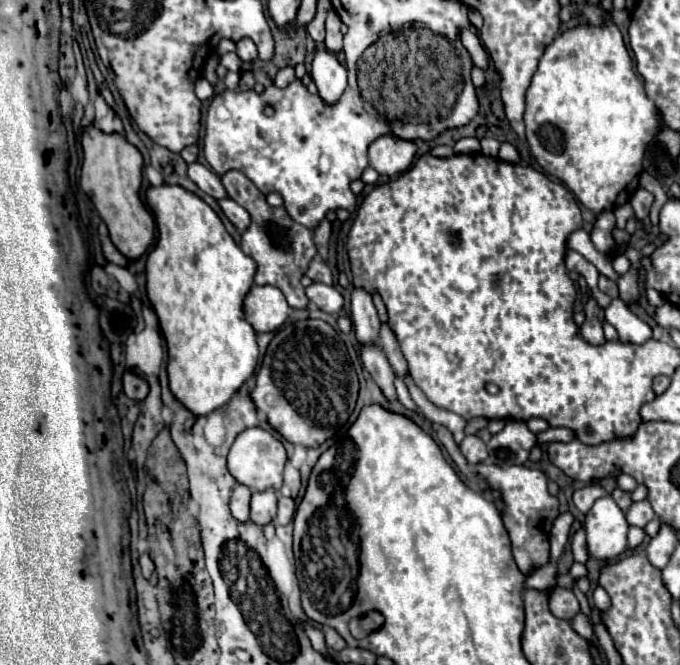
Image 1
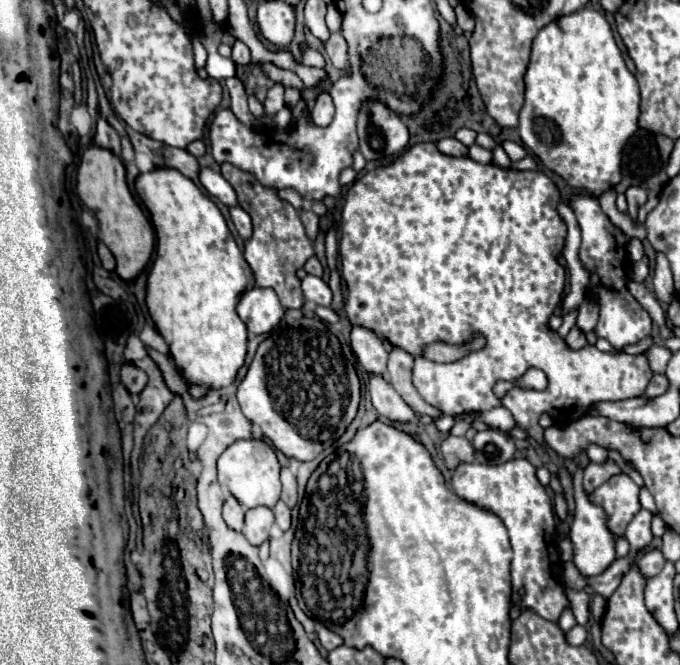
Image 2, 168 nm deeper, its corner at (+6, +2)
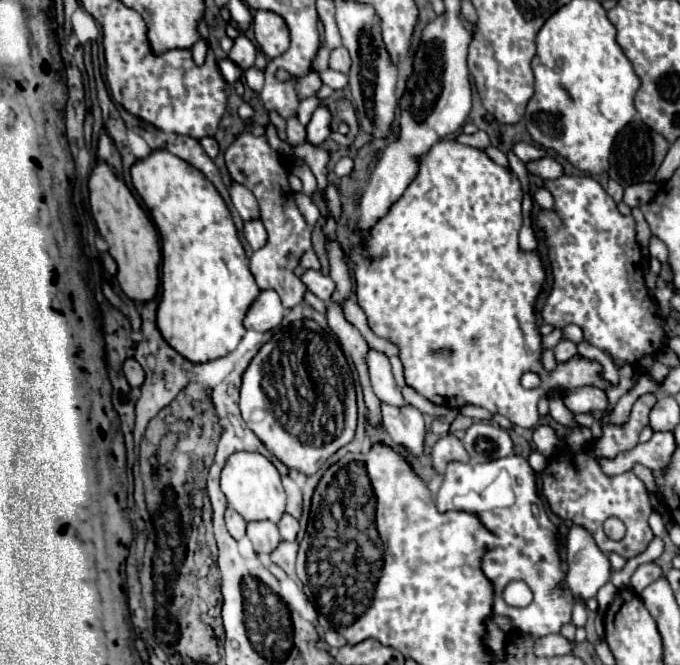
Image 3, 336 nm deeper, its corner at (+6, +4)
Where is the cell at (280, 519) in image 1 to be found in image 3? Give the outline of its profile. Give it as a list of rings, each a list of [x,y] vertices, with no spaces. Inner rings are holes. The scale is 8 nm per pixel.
[[[284,514],[284,518],[280,520],[278,528],[280,528],[282,540],[286,540],[286,542],[294,542],[294,540],[296,540],[296,534],[298,534],[298,530],[300,530],[298,520],[296,520],[296,518],[292,518],[290,514]]]

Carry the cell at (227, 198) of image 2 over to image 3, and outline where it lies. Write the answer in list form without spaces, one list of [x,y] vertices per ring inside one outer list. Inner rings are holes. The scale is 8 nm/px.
[[[232,182],[232,186],[230,186],[230,196],[232,196],[232,202],[234,202],[234,206],[236,206],[236,210],[240,212],[240,216],[242,216],[244,222],[250,222],[250,220],[258,220],[258,218],[260,218],[258,202],[256,202],[254,194],[252,194],[248,188]]]

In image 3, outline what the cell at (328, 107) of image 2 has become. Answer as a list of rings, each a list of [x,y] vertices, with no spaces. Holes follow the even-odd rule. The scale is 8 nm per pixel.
[[[320,106],[314,114],[312,114],[312,120],[308,124],[308,136],[306,140],[312,144],[312,146],[320,146],[326,142],[326,138],[330,136],[330,120],[332,120],[332,112],[326,108],[326,106]]]

